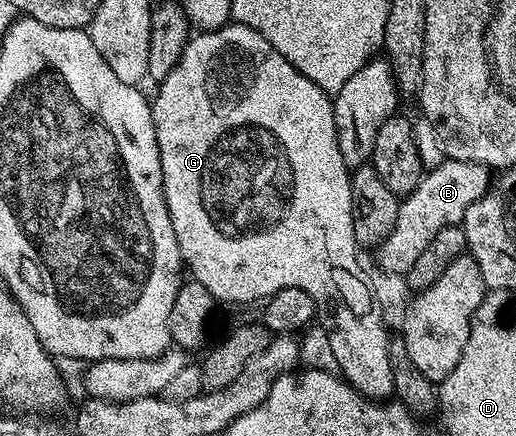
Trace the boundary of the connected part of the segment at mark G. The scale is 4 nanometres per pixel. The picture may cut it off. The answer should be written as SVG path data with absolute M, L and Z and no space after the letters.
M231 21L226 27L218 27L216 31L195 33L188 38L181 59L173 65L173 73L158 84L159 92L155 99L150 100L153 129L157 133L157 149L161 157L161 177L165 205L169 209L169 217L173 221L173 233L177 233L177 245L181 249L186 270L194 282L205 285L209 293L220 303L255 303L266 301L277 289L296 287L305 289L315 302L318 326L329 337L329 346L333 349L333 357L338 374L346 379L352 387L362 392L372 401L387 401L395 394L393 385L393 365L389 345L391 339L387 335L387 327L383 324L383 315L375 304L376 292L371 290L370 282L365 273L357 266L357 244L353 233L353 197L351 196L351 171L341 157L341 149L337 141L335 128L335 105L332 96L326 95L309 77L305 77L289 62L261 33L249 29L245 25Z

